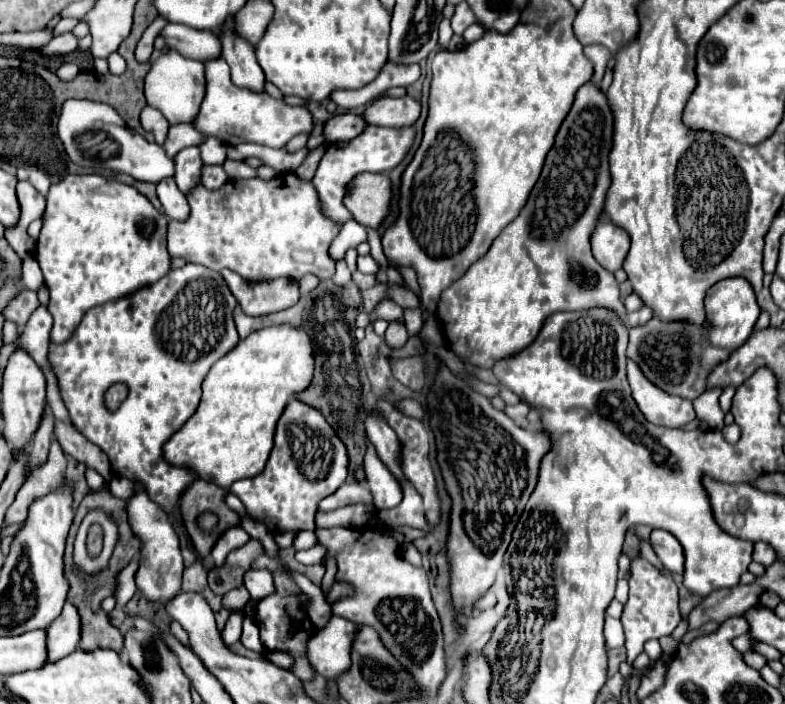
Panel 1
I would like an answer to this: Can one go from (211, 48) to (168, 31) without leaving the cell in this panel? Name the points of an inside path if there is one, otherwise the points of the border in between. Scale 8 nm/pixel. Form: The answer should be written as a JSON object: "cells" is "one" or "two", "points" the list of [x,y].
{"cells":"one","points":[[195,40]]}

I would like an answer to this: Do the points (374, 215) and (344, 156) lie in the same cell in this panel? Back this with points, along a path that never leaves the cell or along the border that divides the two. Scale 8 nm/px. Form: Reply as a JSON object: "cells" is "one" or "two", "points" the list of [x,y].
{"cells":"two","points":[[345,201],[347,200],[348,193],[351,192],[352,183],[356,181],[356,177],[360,176],[362,173],[375,173]]}

